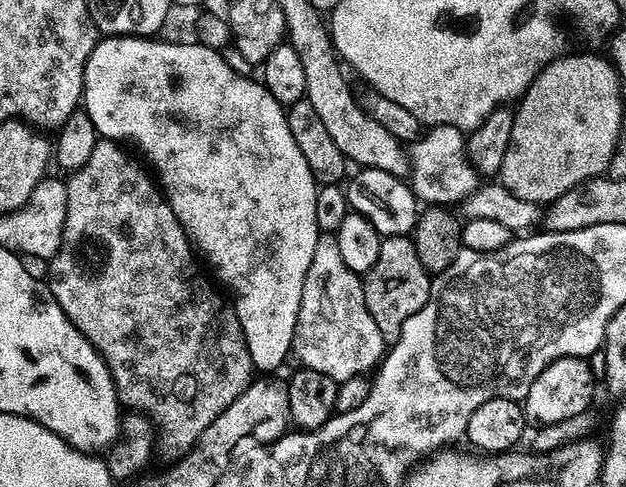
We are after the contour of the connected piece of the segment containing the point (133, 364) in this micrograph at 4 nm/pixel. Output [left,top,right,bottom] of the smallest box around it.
[47,140,255,452]

